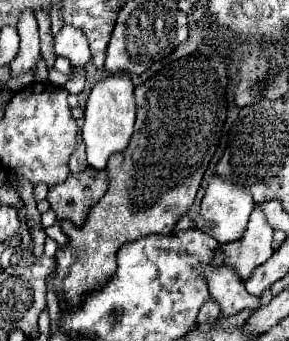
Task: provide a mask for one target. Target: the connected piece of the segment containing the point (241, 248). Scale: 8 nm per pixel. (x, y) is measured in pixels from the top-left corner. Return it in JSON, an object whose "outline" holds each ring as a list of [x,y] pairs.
{"outline":[[[255,207],[243,237],[221,245],[221,253],[225,257],[223,263],[227,267],[233,267],[241,281],[247,281],[253,275],[255,267],[263,265],[273,255],[271,237],[273,229],[269,229],[269,223],[265,221],[261,209]]]}

